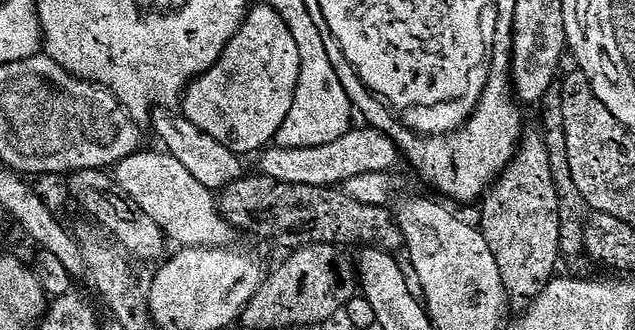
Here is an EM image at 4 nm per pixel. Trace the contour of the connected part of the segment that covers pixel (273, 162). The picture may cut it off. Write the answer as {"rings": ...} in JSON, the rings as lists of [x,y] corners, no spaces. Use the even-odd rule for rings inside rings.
{"rings":[[[369,127],[351,128],[349,133],[336,139],[334,143],[322,147],[280,148],[277,145],[267,148],[260,156],[259,172],[268,178],[285,184],[310,185],[320,187],[336,187],[348,179],[356,179],[356,175],[369,173],[388,173],[400,161],[398,148],[380,131]]]}

